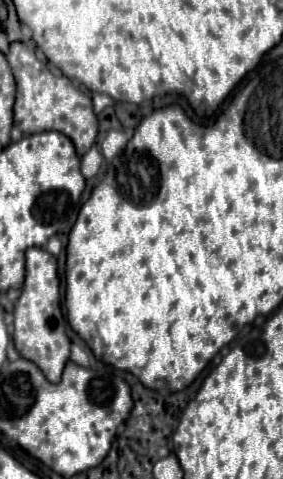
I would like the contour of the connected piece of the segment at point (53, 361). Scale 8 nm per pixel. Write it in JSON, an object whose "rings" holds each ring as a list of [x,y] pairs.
{"rings":[[[33,246],[25,252],[25,282],[21,288],[21,296],[15,302],[15,330],[13,344],[17,352],[35,362],[49,382],[59,382],[63,368],[69,360],[69,338],[65,334],[65,320],[59,304],[59,276],[57,276],[57,260],[47,250]]]}

